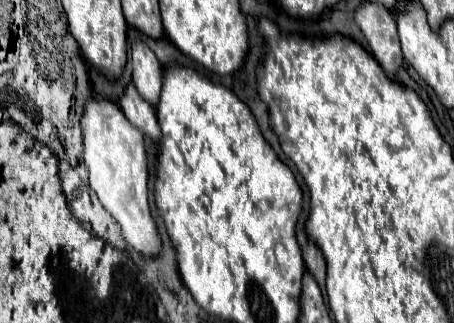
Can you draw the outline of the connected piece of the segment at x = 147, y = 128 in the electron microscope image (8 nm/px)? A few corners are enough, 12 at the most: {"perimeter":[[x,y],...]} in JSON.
{"perimeter":[[133,84],[119,106],[135,128],[153,142],[161,130],[155,108]]}

